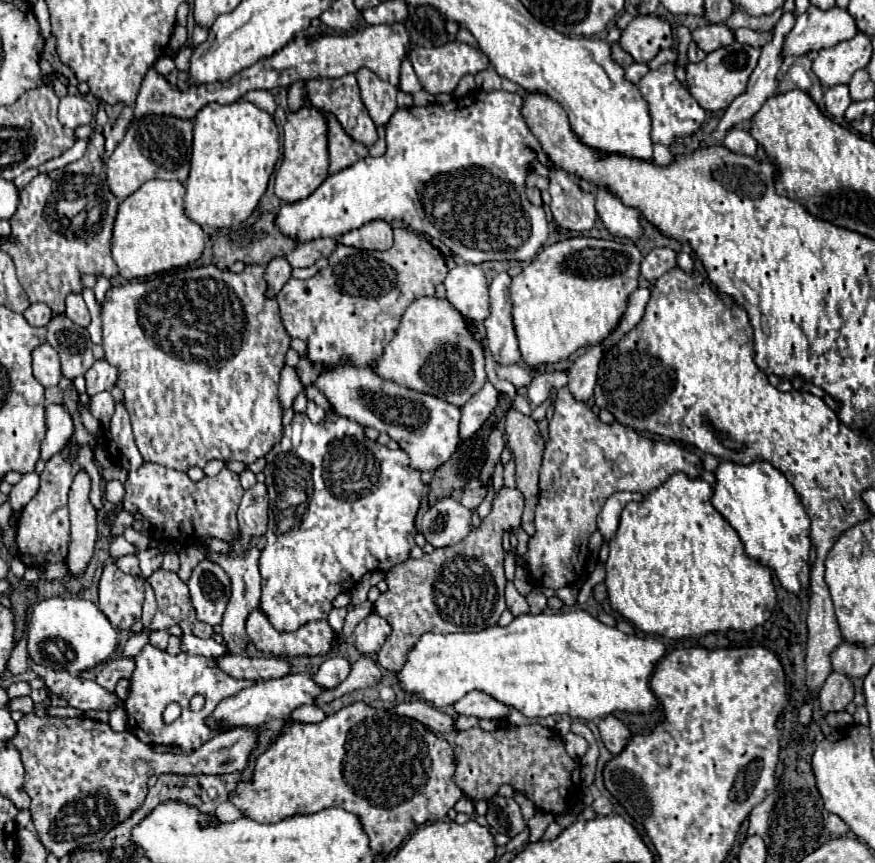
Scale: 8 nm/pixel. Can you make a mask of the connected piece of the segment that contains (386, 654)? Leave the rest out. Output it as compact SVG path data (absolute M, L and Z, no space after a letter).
M501 488L493 500L491 514L455 546L437 548L423 558L409 558L385 574L387 592L375 600L375 612L383 616L393 632L379 650L379 664L391 672L401 670L407 650L425 632L479 632L495 626L505 606L505 572L501 536L505 530L518 527L523 514L523 494L513 488Z

